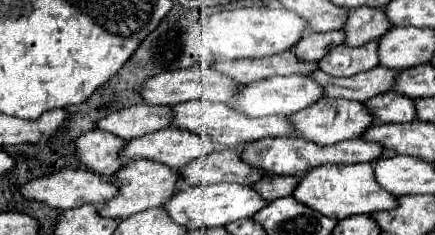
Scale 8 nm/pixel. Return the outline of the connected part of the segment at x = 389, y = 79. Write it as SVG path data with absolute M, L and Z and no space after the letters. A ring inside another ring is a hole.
M376 66L368 72L360 72L350 78L334 78L330 74L324 74L322 70L318 70L310 76L324 86L326 96L336 94L336 96L328 96L328 98L346 98L346 100L366 102L378 94L390 92L394 88L394 80L398 74L400 74L398 70L388 70L386 66Z

